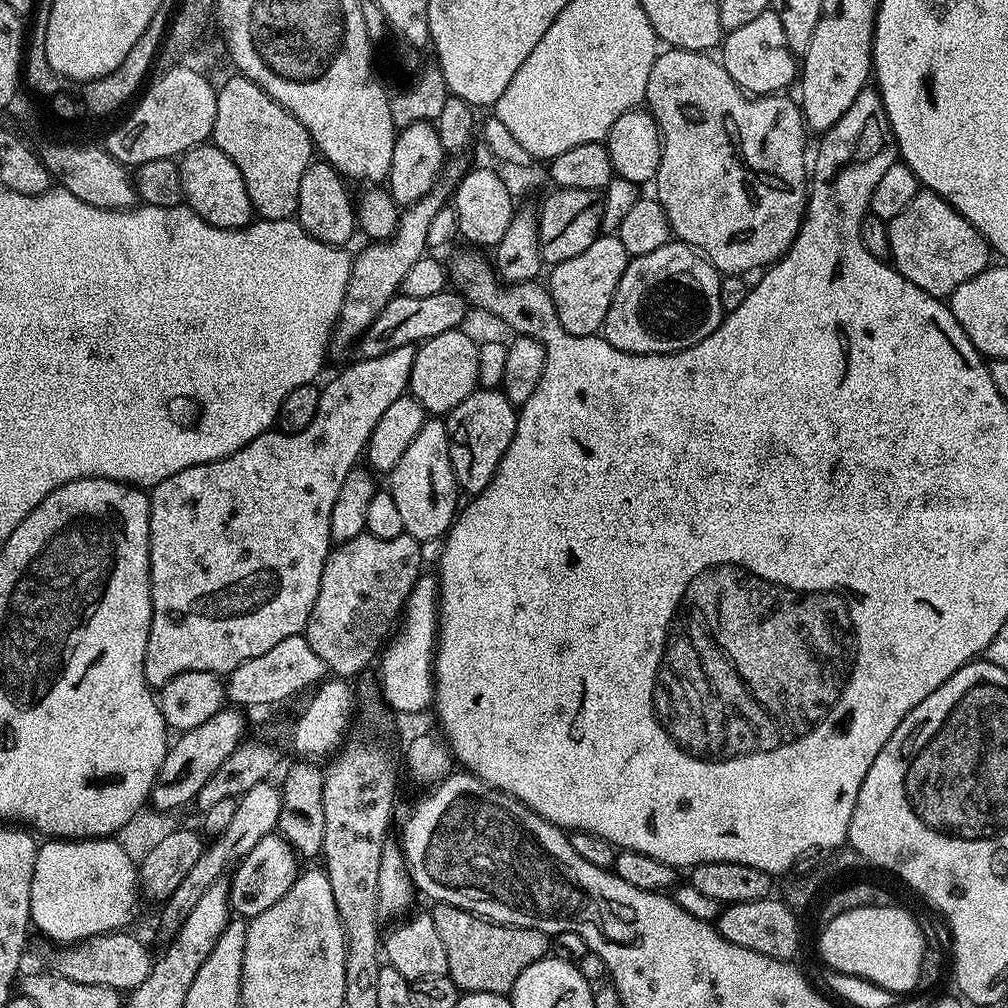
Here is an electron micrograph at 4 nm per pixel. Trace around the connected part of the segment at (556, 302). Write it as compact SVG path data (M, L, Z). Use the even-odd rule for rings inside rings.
M601 234L594 242L590 242L590 246L586 246L586 250L582 250L582 254L566 258L566 262L561 264L551 265L548 288L552 291L551 307L557 324L575 336L597 335L603 329L610 302L629 259L626 246L622 246L619 235Z

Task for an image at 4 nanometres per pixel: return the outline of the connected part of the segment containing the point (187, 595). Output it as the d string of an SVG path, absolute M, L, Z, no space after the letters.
M413 345L398 346L398 350L390 350L390 354L382 354L382 358L369 360L357 359L356 364L349 363L328 385L320 388L318 398L318 414L314 414L314 422L306 426L298 434L286 434L279 430L263 432L254 438L242 450L230 454L221 460L206 462L198 466L190 466L150 489L150 582L152 583L152 621L150 634L146 642L146 658L144 659L144 677L153 689L164 687L170 678L183 672L214 672L227 674L233 672L242 662L250 658L258 658L258 654L266 654L273 646L278 646L282 638L290 638L303 633L308 625L310 614L314 610L314 602L320 593L322 570L328 560L328 553L334 541L330 530L330 514L334 510L334 502L338 502L338 494L342 490L342 482L346 482L346 474L357 467L356 460L365 455L370 434L374 434L374 425L382 413L392 403L398 402L400 396L408 392L410 370L414 366L416 348Z

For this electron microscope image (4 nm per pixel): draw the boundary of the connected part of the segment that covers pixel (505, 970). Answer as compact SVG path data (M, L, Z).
M439 902L431 905L434 926L442 937L446 949L448 976L456 983L461 993L485 992L503 996L511 993L514 982L526 966L544 959L550 952L549 933L537 928L517 928L514 924L496 924L462 910L453 904Z

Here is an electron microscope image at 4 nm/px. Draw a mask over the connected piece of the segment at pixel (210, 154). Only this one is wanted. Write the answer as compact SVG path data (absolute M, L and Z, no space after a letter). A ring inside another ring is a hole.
M205 142L185 152L179 161L182 176L184 204L198 214L210 226L219 228L244 228L252 223L254 213L250 194L246 194L246 182L238 174L238 166L222 154L222 150L211 142Z

